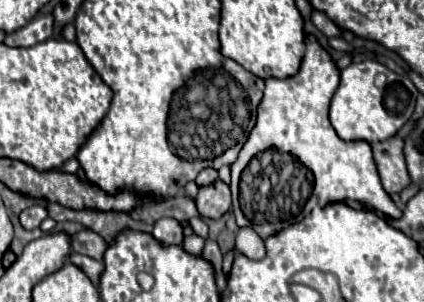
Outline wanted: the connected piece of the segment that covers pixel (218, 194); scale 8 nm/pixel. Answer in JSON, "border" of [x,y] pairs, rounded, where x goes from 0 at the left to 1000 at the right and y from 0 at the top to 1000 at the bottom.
{"border":[[[509,593],[491,619],[472,619],[462,679],[476,719],[524,719],[542,692],[542,619],[519,593]]]}

